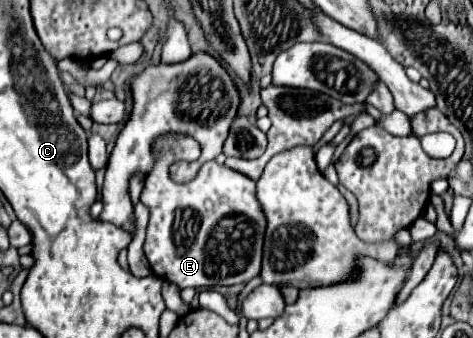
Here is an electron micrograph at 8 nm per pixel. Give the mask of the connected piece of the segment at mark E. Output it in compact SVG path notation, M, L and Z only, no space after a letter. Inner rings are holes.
M170 133L156 139L153 145L155 165L147 175L145 189L141 193L141 203L149 209L149 227L143 251L153 273L175 283L179 289L251 281L259 275L265 235L265 215L261 215L261 207L255 197L255 183L217 161L205 163L187 185L175 183L169 175L169 167L173 163L169 153L174 153L174 162L192 162L199 158L201 148L188 135L163 139L172 136ZM223 219L227 219L227 225L221 225Z

